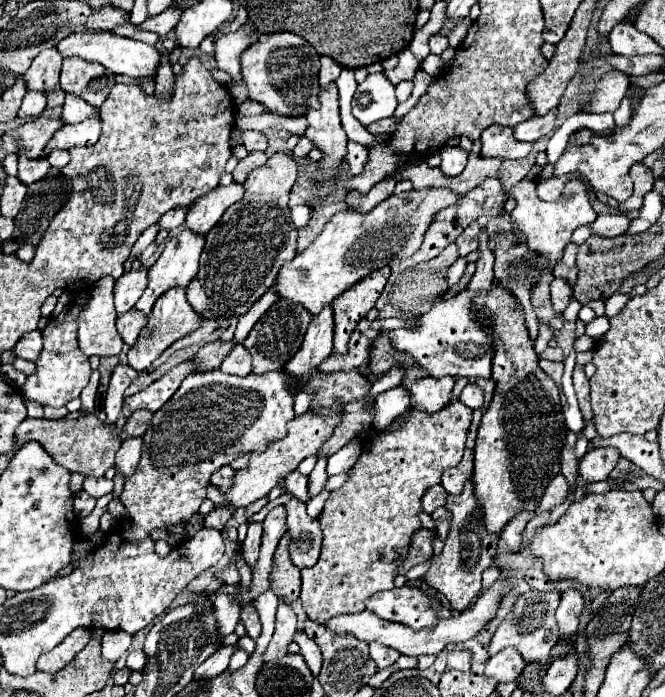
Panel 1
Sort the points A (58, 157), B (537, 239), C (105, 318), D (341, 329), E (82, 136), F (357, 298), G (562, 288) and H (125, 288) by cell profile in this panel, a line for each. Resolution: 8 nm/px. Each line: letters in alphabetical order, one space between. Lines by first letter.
A
B
C
D F
E
G
H

